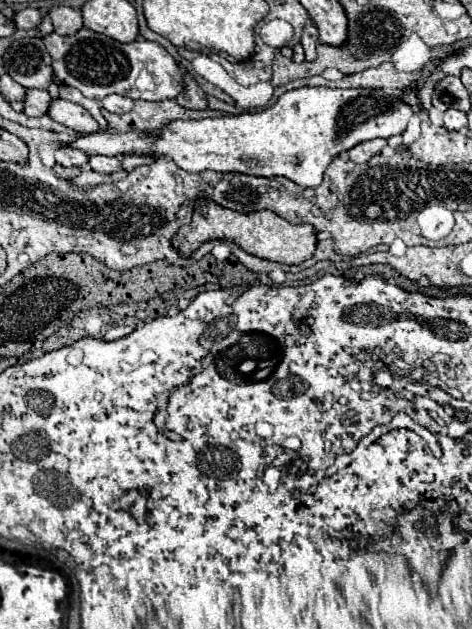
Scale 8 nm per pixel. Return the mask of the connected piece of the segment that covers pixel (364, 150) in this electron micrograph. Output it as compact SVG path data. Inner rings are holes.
M383 138L367 140L367 142L361 142L359 146L353 146L353 148L349 150L349 158L351 158L353 162L367 162L371 156L379 154L385 146L387 146L387 140L383 140Z

